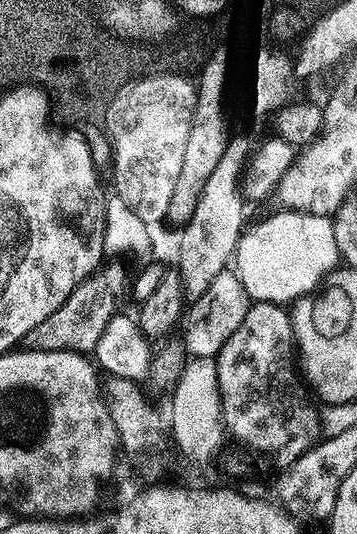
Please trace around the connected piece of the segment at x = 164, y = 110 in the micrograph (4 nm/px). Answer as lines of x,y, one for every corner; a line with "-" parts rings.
142,74
137,78
131,78
114,93
110,100
110,104
107,106
105,112
105,134
110,140
111,154
113,156
113,179
112,187
113,191
124,200
140,216
140,218
147,222
153,222
153,220
162,220
168,210
168,202
172,202
172,190
176,190
176,178
180,178
180,166
183,163
184,146
188,137
189,123
192,120
194,101
196,95
196,88
193,83
191,85
182,76
158,76
160,74

